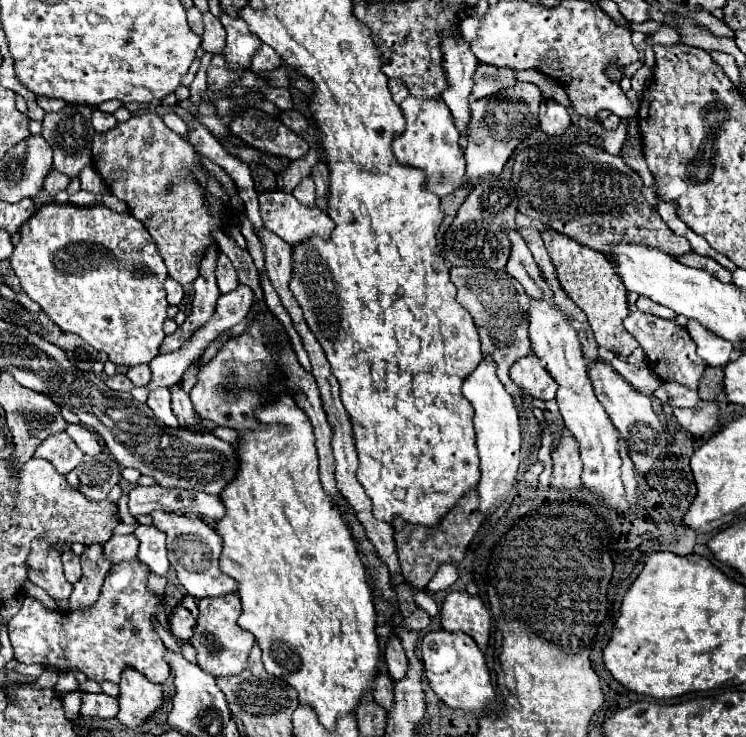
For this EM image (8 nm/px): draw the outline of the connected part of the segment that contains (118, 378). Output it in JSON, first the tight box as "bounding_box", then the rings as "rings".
{"bounding_box":[106,374,134,392],"rings":[[[116,374],[116,376],[106,378],[106,386],[112,390],[118,390],[118,392],[130,392],[134,388],[134,384],[130,382],[130,378],[126,374]]]}

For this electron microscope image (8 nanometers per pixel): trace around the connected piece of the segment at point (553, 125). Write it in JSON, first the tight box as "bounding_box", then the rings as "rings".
{"bounding_box":[540,100,570,136],"rings":[[[542,100],[540,104],[540,128],[548,136],[562,136],[570,126],[570,114],[568,110],[554,102],[554,100]]]}

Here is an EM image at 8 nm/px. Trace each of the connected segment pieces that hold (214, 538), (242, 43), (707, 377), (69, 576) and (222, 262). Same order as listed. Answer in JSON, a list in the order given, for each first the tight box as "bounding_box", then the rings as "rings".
[{"bounding_box":[152,512,238,598],"rings":[[[152,512],[152,526],[166,532],[168,542],[168,560],[178,574],[180,584],[188,590],[194,598],[208,598],[208,596],[222,596],[226,592],[236,592],[238,582],[230,576],[222,574],[218,568],[218,556],[222,552],[222,538],[200,518],[176,516],[170,512]]]},{"bounding_box":[220,14,260,68],"rings":[[[220,14],[220,22],[228,32],[226,38],[226,48],[224,48],[224,58],[230,66],[240,66],[240,68],[250,68],[252,56],[260,48],[260,40],[254,38],[248,32],[248,24],[242,22],[240,18],[230,18],[228,14]]]},{"bounding_box":[698,366,724,400],"rings":[[[708,366],[698,384],[698,396],[702,400],[714,400],[722,392],[722,376],[724,376],[722,368]]]},{"bounding_box":[62,550,82,584],"rings":[[[64,550],[62,552],[62,564],[64,564],[64,576],[66,576],[66,580],[70,584],[74,584],[76,580],[80,580],[80,576],[82,576],[80,558],[72,550]]]},{"bounding_box":[216,254,240,294],"rings":[[[218,254],[218,268],[216,268],[216,280],[218,280],[218,288],[222,294],[234,290],[240,282],[238,282],[238,276],[236,276],[236,270],[232,266],[232,262],[228,260],[226,254]]]}]

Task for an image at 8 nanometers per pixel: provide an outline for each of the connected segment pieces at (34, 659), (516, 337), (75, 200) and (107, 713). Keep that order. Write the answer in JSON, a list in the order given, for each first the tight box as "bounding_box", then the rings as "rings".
[{"bounding_box":[8,560,170,682],"rings":[[[140,560],[112,564],[104,578],[98,600],[84,610],[48,610],[36,598],[24,598],[20,612],[8,622],[14,658],[22,664],[54,666],[62,672],[80,670],[96,682],[118,682],[126,668],[134,668],[150,682],[166,682],[170,666],[164,660],[166,646],[154,628],[158,604],[166,596],[148,590],[150,568]]]},{"bounding_box":[450,268,530,396],"rings":[[[452,268],[450,270],[450,280],[458,288],[458,304],[464,306],[482,340],[482,354],[490,356],[492,362],[496,362],[496,374],[502,380],[504,388],[512,394],[518,396],[520,388],[510,380],[508,370],[510,364],[520,360],[522,356],[530,354],[530,340],[528,340],[528,314],[530,314],[530,300],[526,292],[522,292],[522,286],[518,280],[514,280],[506,270],[498,272],[482,272],[482,268]]]},{"bounding_box":[70,190,96,206],"rings":[[[78,190],[76,194],[70,196],[70,204],[76,204],[76,206],[92,206],[92,204],[96,204],[96,196],[92,192]]]},{"bounding_box":[80,694,118,718],"rings":[[[82,694],[82,706],[80,706],[80,716],[88,718],[114,718],[118,714],[118,700],[106,694]]]}]

